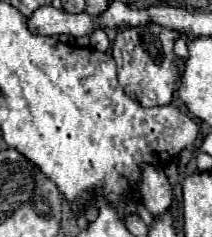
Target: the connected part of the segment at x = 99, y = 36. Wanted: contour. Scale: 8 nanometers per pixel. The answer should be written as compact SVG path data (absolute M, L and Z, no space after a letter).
M94 30L92 36L90 36L90 46L96 48L96 50L102 50L102 52L108 50L110 48L110 40L108 40L106 32L104 30Z

